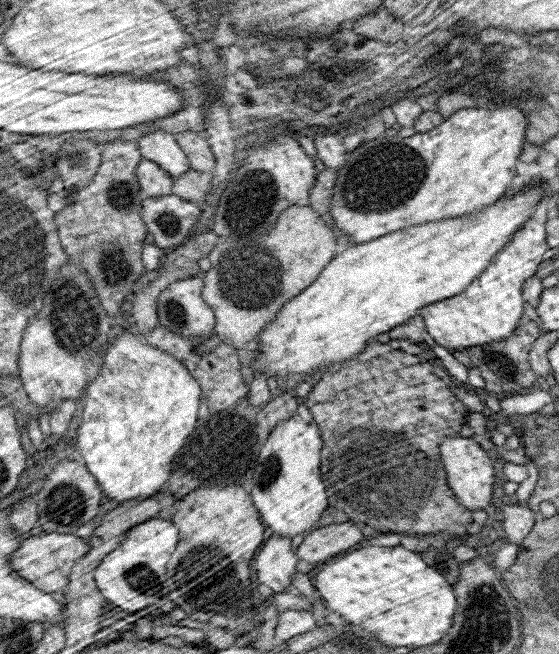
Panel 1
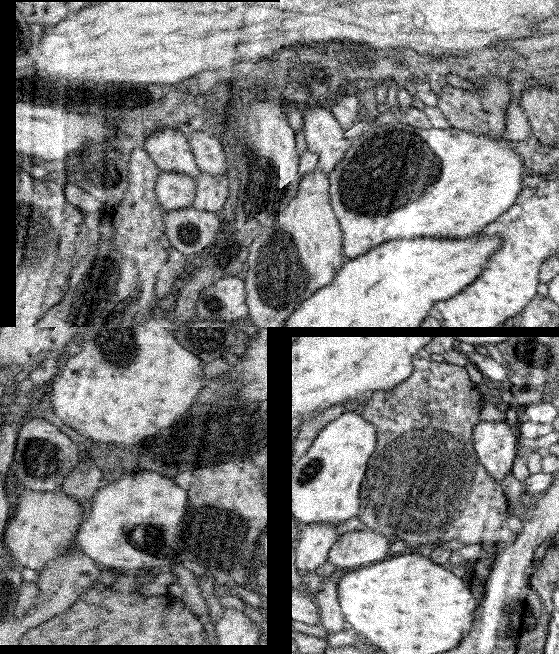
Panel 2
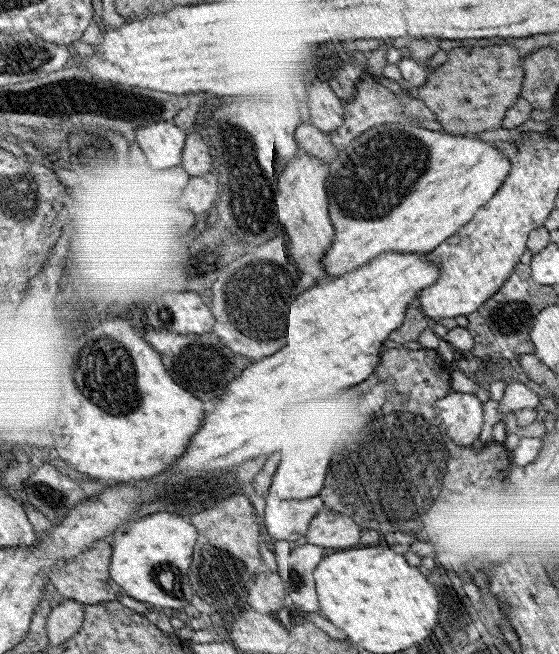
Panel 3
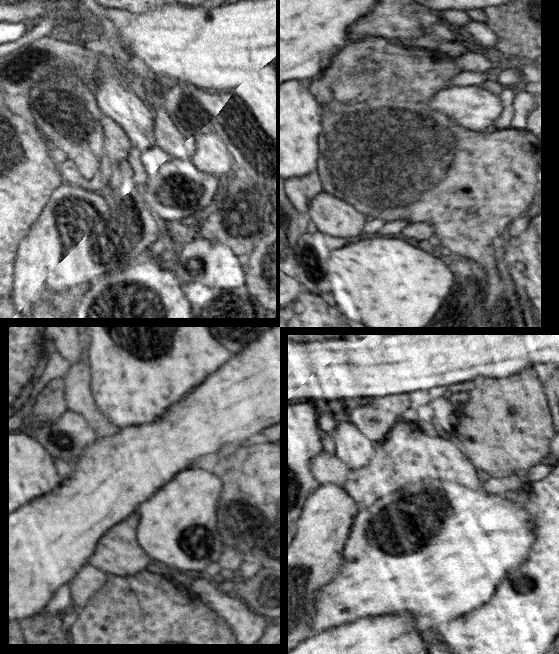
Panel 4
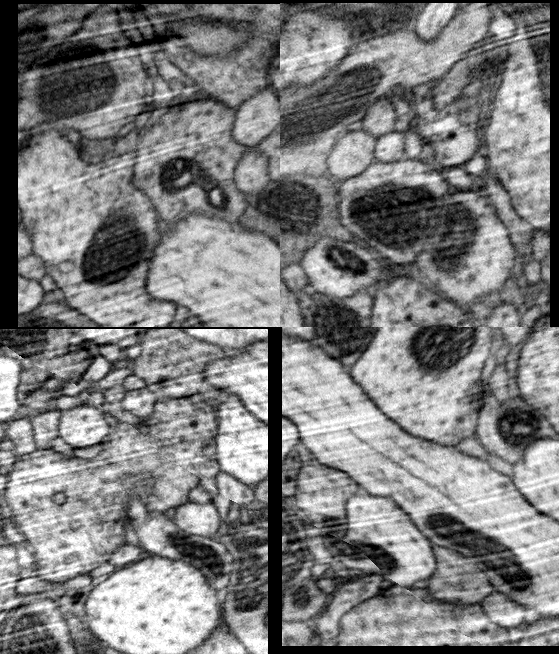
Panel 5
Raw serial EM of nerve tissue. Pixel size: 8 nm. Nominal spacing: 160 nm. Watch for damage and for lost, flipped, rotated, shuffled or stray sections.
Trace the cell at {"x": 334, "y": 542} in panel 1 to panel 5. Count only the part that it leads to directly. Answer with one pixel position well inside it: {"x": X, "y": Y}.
{"x": 204, "y": 520}

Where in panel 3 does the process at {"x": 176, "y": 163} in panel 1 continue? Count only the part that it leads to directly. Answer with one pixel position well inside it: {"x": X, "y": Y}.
{"x": 165, "y": 143}

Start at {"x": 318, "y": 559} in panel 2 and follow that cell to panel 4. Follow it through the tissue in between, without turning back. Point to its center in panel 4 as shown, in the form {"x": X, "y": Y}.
{"x": 298, "y": 193}

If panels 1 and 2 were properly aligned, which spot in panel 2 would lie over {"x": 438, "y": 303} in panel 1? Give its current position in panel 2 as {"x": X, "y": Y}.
{"x": 452, "y": 297}

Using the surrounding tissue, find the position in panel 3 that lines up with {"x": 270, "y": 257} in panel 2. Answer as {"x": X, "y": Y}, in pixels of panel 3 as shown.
{"x": 233, "y": 290}

